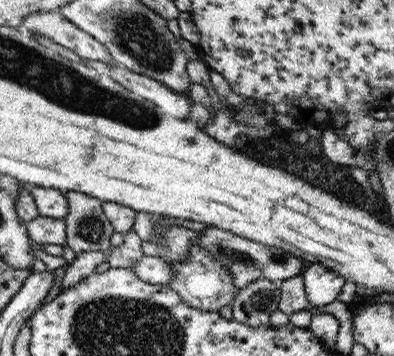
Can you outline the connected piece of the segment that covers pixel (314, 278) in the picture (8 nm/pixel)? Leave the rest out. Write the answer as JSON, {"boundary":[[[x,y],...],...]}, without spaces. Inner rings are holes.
{"boundary":[[[318,263],[305,267],[302,271],[302,281],[304,281],[304,295],[308,301],[308,309],[312,312],[336,300],[344,283],[342,277],[334,275],[334,271],[328,271]]]}

